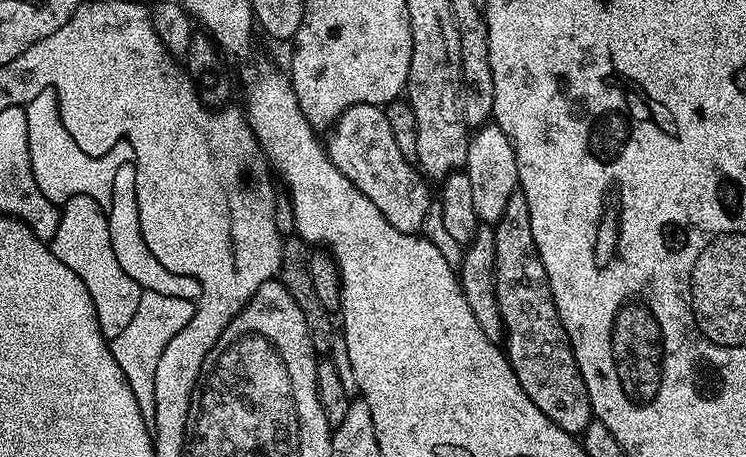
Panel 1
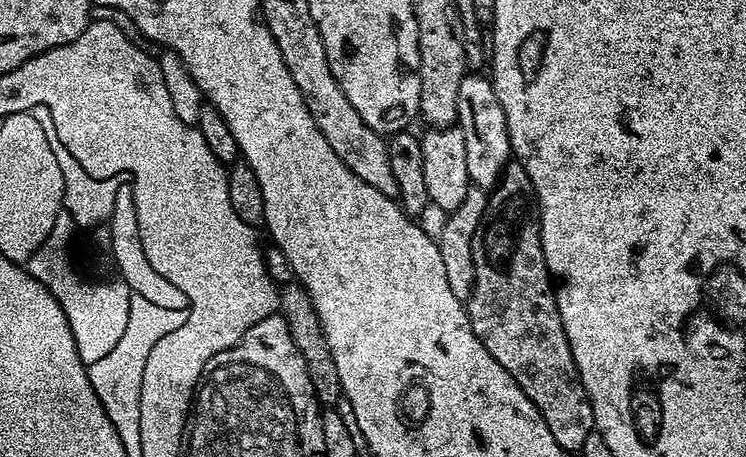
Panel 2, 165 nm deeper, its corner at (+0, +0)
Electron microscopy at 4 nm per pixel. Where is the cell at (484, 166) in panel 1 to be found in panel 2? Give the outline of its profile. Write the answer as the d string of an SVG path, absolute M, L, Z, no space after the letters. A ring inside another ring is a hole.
M466 74L462 78L462 86L458 86L456 118L458 127L462 130L462 138L466 138L466 170L473 185L491 190L496 187L504 168L508 165L512 147L502 102L498 102L498 94L491 79L487 75L480 75L484 74Z

